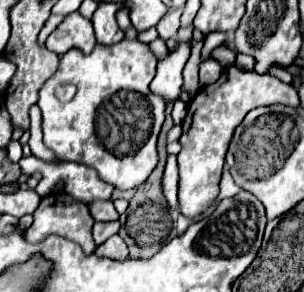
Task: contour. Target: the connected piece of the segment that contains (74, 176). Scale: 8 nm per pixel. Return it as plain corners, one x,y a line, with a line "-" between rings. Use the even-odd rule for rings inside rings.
33,155
23,157
19,165
21,165
23,175
32,175
35,172
42,174
42,179
35,188
41,198
50,194
59,179
65,181
65,191
83,203
93,203
97,199
111,199
111,193
115,189
113,185
101,181
95,169
87,165
65,163
65,161
57,164
47,163
35,159

